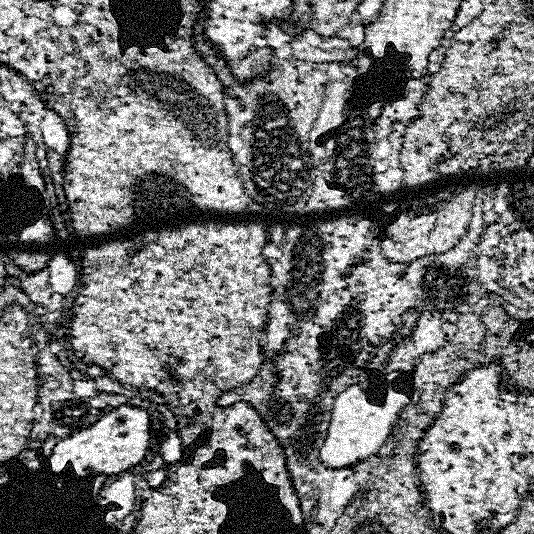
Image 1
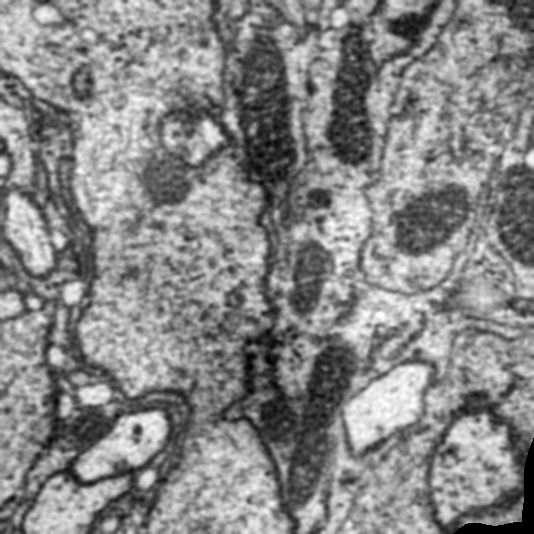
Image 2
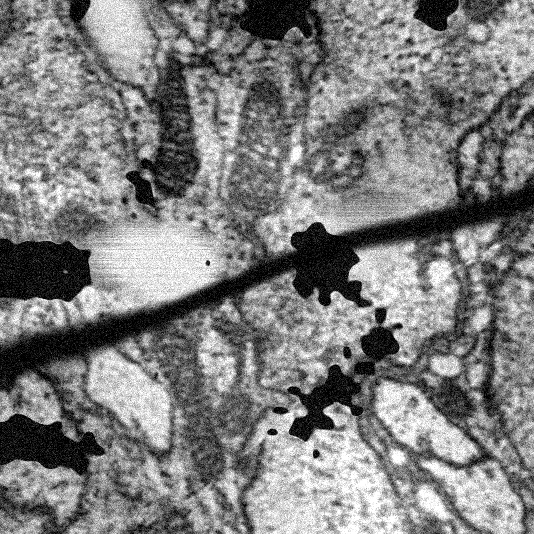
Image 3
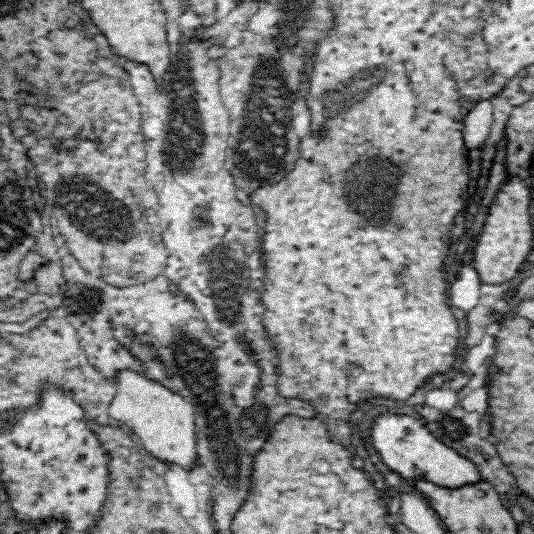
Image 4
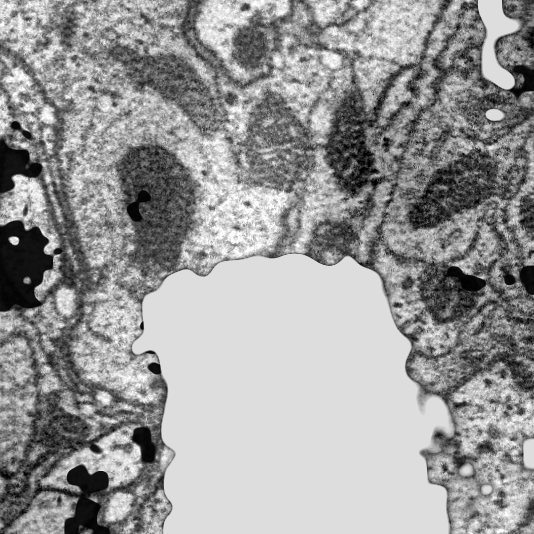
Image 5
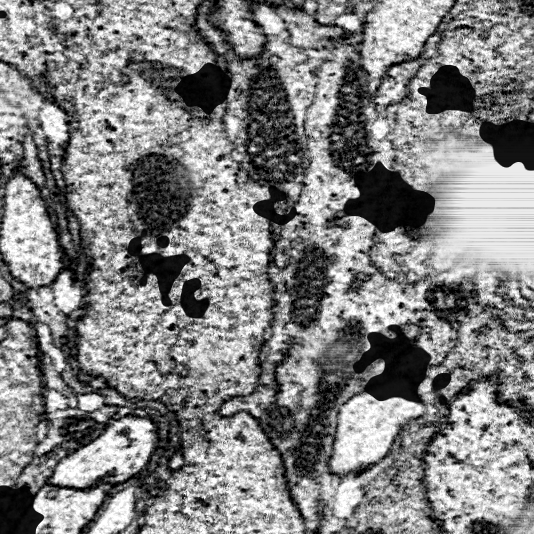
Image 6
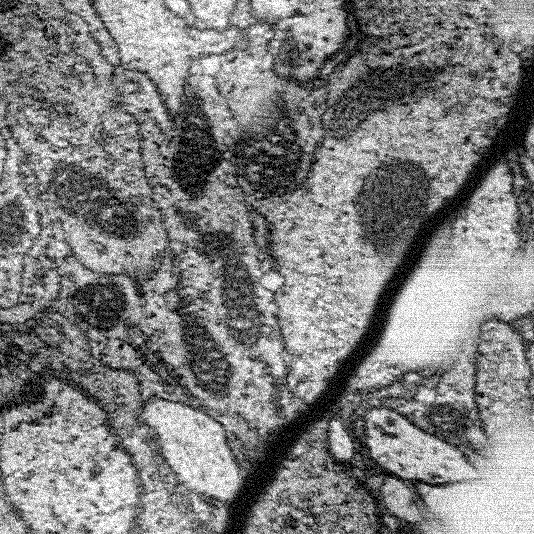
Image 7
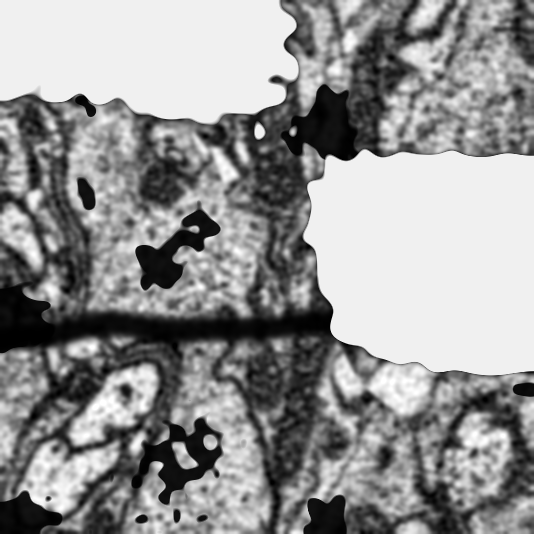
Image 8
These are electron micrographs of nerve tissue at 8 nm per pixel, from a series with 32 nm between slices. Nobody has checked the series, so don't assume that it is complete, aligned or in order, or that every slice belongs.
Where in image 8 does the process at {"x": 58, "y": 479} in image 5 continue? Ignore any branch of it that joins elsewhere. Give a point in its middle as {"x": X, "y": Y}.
{"x": 123, "y": 400}

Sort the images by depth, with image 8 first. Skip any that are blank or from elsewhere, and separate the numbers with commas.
8, 2, 3, 4, 6, 1, 7, 5

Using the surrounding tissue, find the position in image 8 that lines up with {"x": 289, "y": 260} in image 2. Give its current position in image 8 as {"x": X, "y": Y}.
{"x": 302, "y": 302}

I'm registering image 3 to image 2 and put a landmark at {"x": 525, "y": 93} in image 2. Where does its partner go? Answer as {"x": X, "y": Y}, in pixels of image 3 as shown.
{"x": 0, "y": 114}

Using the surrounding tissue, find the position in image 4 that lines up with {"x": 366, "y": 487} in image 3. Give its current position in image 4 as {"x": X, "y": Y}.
{"x": 357, "y": 510}

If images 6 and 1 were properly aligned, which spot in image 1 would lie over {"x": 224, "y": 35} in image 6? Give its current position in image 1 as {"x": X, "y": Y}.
{"x": 227, "y": 47}

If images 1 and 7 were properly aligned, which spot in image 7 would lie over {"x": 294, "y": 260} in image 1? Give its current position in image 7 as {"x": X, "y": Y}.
{"x": 251, "y": 286}

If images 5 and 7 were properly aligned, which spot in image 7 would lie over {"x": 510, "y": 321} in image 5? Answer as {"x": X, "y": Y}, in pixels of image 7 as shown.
{"x": 35, "y": 328}

